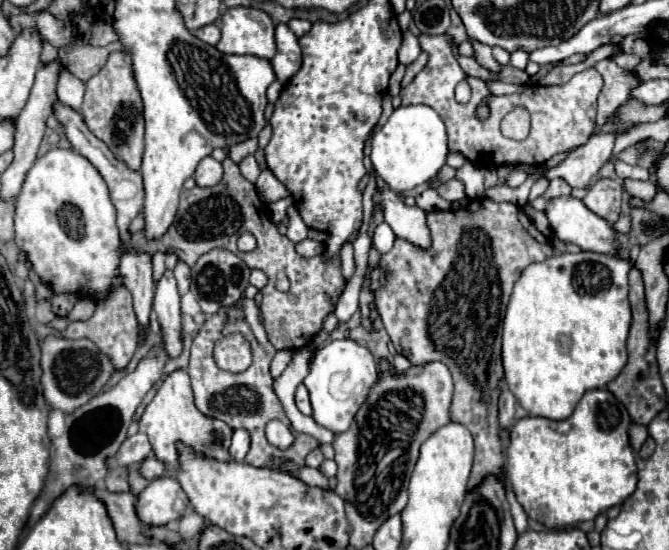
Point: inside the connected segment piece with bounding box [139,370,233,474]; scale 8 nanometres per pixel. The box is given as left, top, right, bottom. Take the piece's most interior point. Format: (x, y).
(171, 417)

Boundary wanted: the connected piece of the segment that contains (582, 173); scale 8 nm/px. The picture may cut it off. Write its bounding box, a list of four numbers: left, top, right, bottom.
[547,110,629,188]

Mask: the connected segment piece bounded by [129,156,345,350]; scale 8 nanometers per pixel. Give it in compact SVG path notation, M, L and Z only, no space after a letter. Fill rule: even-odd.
M225 156L223 160L223 166L225 166L225 176L223 180L213 186L213 188L193 188L193 190L183 190L181 192L181 202L179 202L179 210L177 210L177 216L175 216L175 222L169 226L169 230L165 232L163 238L159 240L145 240L143 238L143 218L137 216L131 224L129 224L129 234L131 234L131 244L133 248L137 246L139 250L137 252L149 252L149 256L153 256L155 252L165 252L165 254L175 254L179 260L183 260L185 264L189 264L193 268L193 264L197 262L197 258L213 248L225 248L225 250L231 250L233 254L237 254L241 260L245 260L245 264L249 268L259 268L263 270L267 276L269 276L269 284L265 288L261 288L261 294L263 294L263 302L261 302L261 316L263 316L263 324L267 328L267 336L269 340L273 342L273 346L277 350L293 350L293 348L303 348L309 344L309 340L321 330L321 324L323 324L323 318L327 314L331 314L335 310L335 304L337 304L337 298L339 294L343 292L345 288L345 282L341 278L341 260L339 258L333 258L333 260L325 260L323 256L315 256L315 258L301 258L297 256L295 252L295 244L289 242L287 236L279 234L277 232L277 226L271 222L269 218L269 210L267 206L261 202L261 198L257 196L257 190L251 182L247 182L241 172L239 172L239 166L233 164L233 160L229 160L229 156ZM243 232L251 232L255 238L257 238L257 250L253 252L239 252L237 250L237 234L243 234ZM285 274L287 280L289 280L289 290L287 292L281 292L275 288L275 282L277 276Z

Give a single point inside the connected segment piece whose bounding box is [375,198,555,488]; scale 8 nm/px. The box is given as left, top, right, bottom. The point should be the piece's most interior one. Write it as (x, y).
(447, 303)

